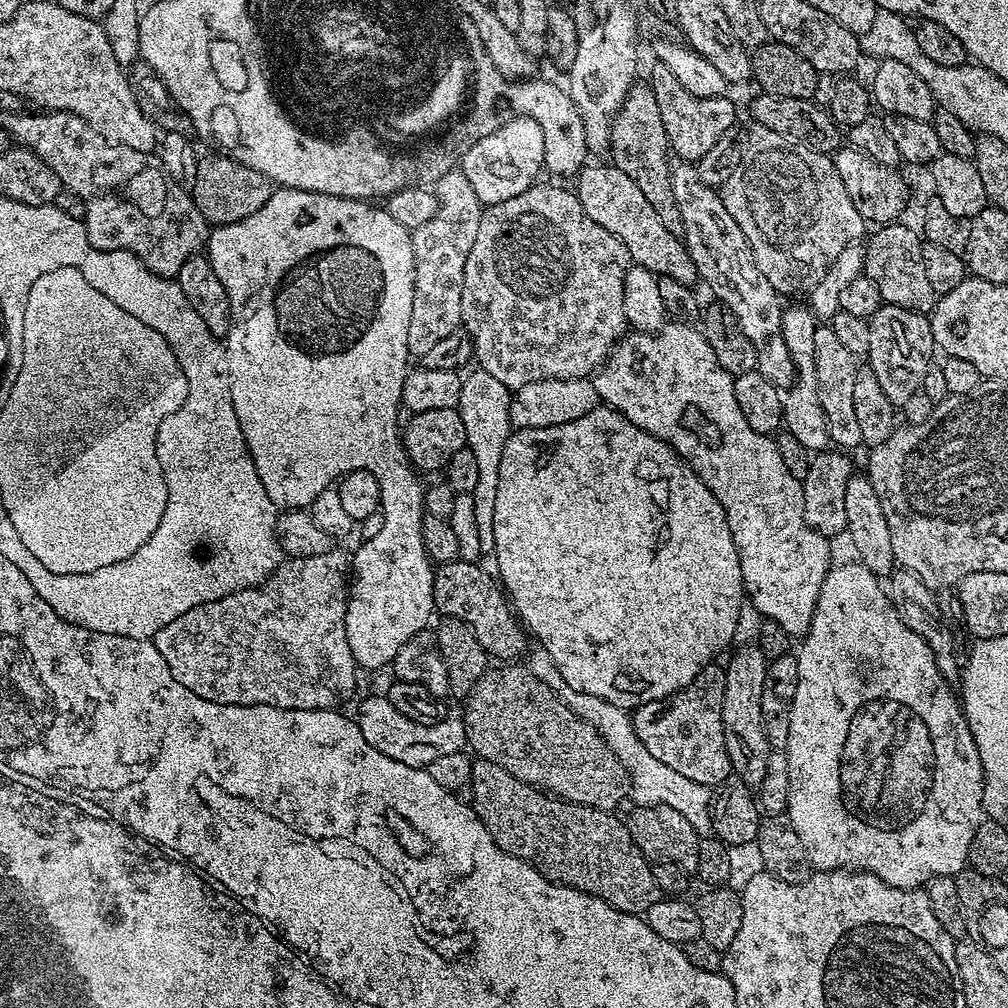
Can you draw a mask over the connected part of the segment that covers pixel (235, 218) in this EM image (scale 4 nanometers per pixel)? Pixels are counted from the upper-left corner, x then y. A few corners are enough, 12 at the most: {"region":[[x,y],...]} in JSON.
{"region":[[201,155],[190,185],[209,225],[242,222],[270,202],[266,174]]}

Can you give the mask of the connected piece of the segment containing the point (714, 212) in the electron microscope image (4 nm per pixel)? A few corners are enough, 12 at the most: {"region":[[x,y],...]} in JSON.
{"region":[[672,164],[682,239],[754,342],[756,371],[791,388],[782,297],[719,191]]}

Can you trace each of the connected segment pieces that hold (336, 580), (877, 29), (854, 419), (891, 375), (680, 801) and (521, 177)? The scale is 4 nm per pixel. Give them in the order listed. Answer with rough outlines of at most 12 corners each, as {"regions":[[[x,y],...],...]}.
{"regions":[[[349,553],[285,559],[154,637],[219,704],[356,692]],[[878,10],[860,50],[910,66],[940,108],[992,136],[990,70],[938,66],[915,27]],[[814,330],[814,374],[837,449],[864,444],[854,411],[858,358]],[[881,303],[867,367],[902,406],[937,351],[923,312]],[[550,654],[526,666],[590,722],[628,772],[633,805],[678,810],[711,829],[712,788],[658,762],[631,715],[566,686]],[[513,115],[462,157],[481,205],[518,198],[546,164],[539,120]]]}

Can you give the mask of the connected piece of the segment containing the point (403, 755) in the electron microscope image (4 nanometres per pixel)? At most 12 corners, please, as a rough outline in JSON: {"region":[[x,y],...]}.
{"region":[[384,694],[354,711],[358,730],[394,762],[427,768],[463,752],[464,721],[422,726]]}

